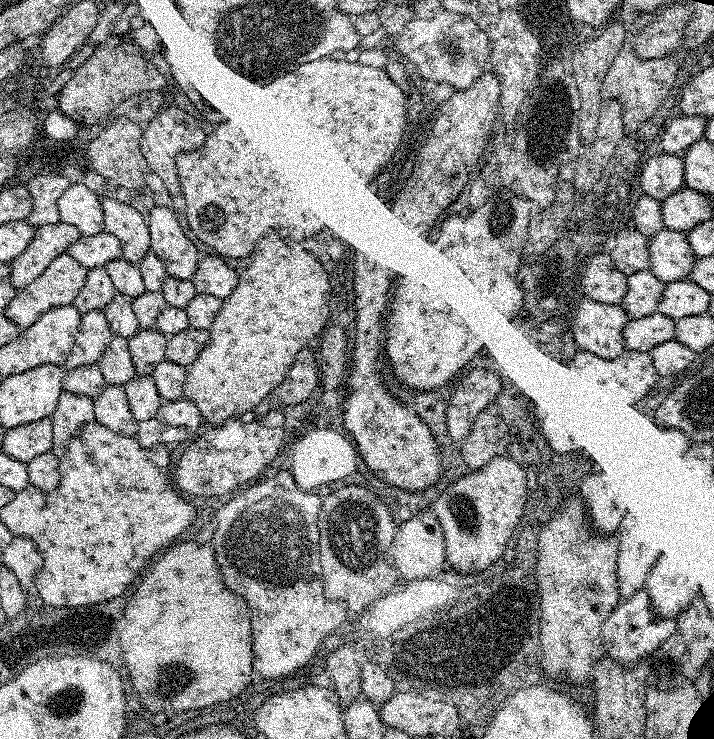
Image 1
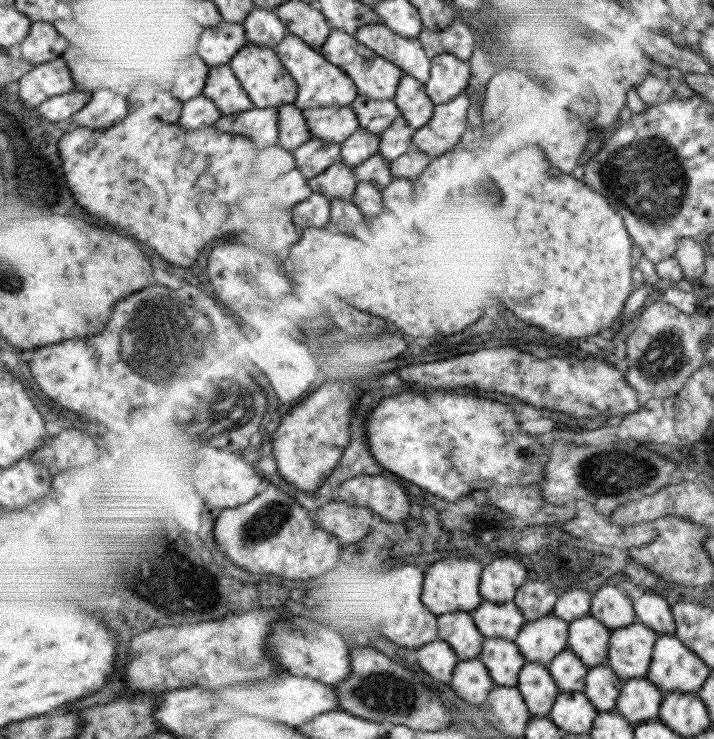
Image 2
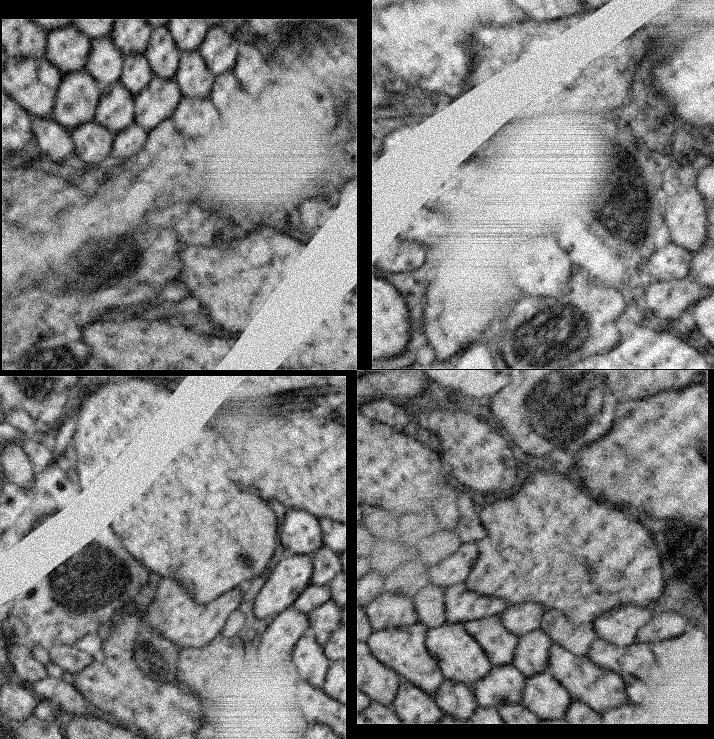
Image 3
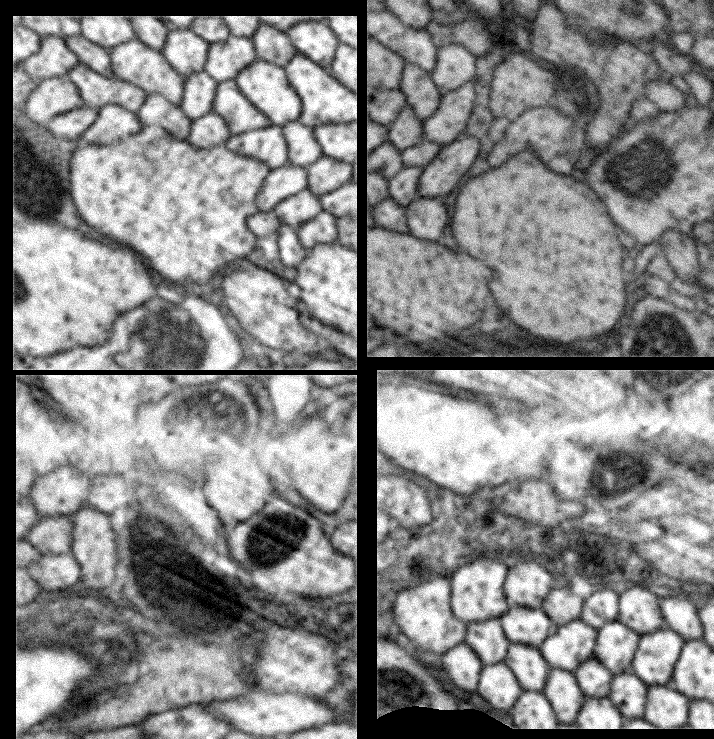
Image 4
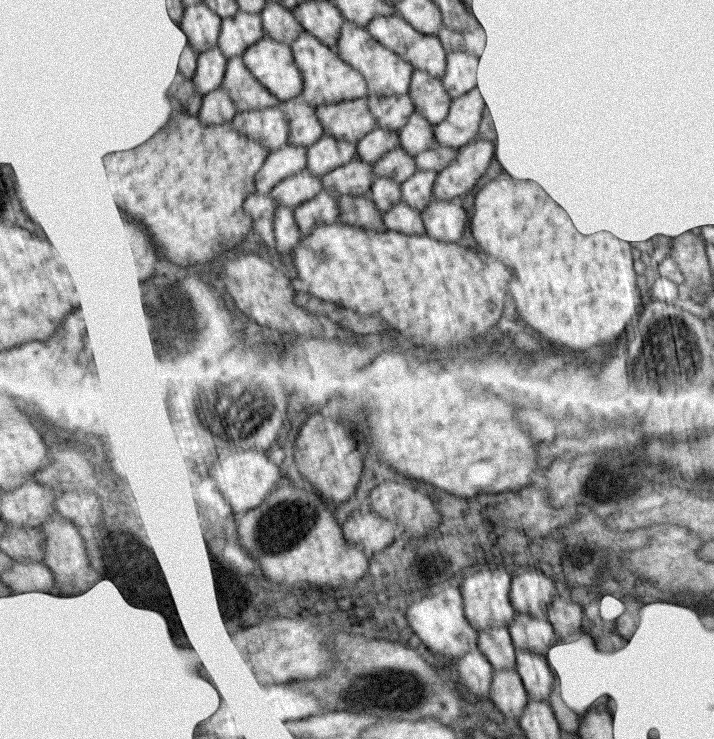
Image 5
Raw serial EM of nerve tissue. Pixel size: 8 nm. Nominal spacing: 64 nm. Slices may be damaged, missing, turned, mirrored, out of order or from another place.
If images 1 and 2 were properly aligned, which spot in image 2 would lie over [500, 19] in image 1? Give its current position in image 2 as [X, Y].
[704, 394]

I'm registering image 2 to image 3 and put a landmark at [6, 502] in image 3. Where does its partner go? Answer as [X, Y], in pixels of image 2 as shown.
[700, 223]

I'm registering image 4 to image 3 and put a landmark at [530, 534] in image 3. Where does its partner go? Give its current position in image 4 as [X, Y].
[203, 214]

